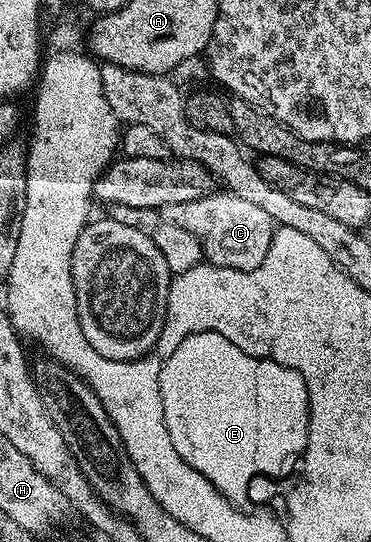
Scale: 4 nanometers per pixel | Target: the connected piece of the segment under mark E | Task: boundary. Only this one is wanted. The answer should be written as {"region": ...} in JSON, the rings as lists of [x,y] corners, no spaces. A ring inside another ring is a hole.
{"region":[[[209,327],[185,330],[175,349],[162,357],[158,365],[161,416],[175,450],[179,453],[185,451],[188,464],[199,471],[227,503],[235,509],[246,510],[253,479],[265,479],[278,472],[286,459],[302,448],[311,418],[305,379],[296,369],[241,351],[241,347],[229,343],[221,331]]]}

